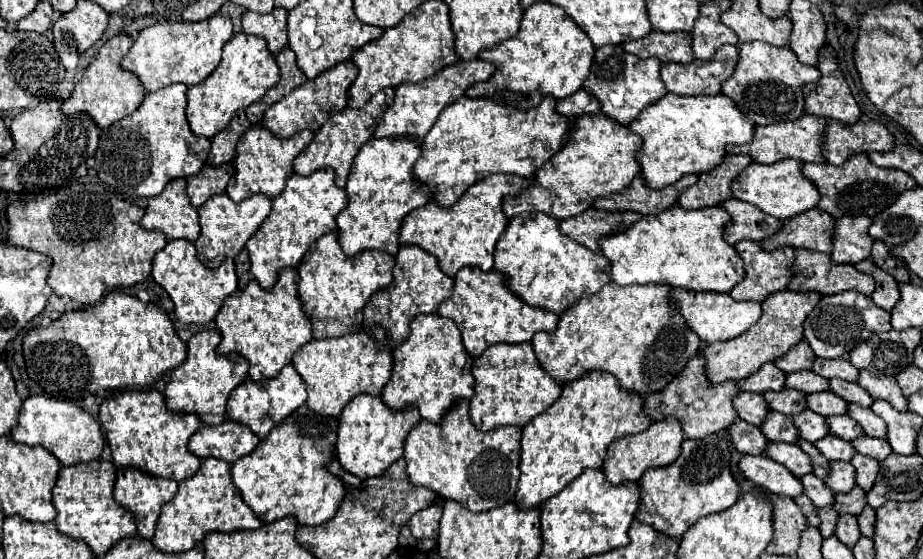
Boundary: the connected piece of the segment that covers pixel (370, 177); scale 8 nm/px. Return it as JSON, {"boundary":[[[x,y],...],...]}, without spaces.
{"boundary":[[[372,138],[360,148],[352,164],[346,184],[348,206],[338,214],[338,234],[344,254],[362,250],[382,250],[392,256],[400,248],[400,226],[408,212],[426,206],[434,196],[428,184],[420,184],[414,176],[414,164],[422,156],[422,148],[414,138]]]}

